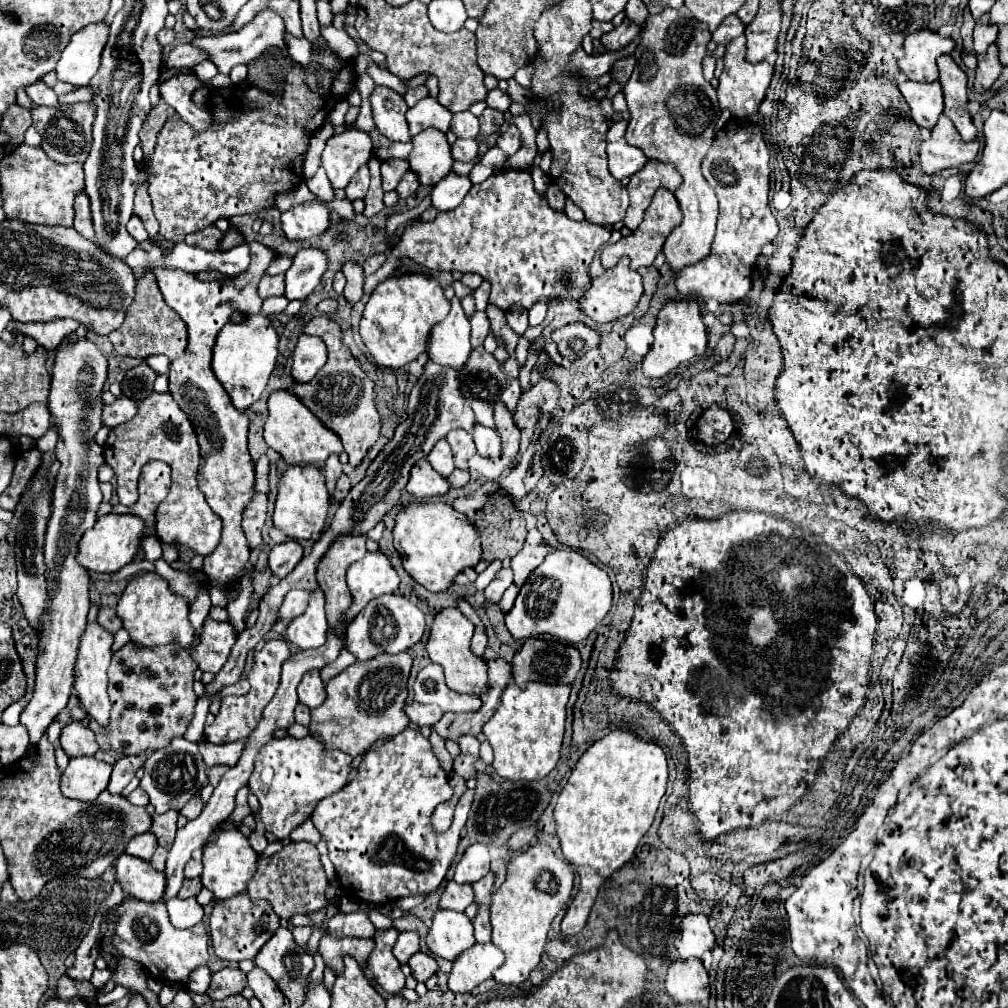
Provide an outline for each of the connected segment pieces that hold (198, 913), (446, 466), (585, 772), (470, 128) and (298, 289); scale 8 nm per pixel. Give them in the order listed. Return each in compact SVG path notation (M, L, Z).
M170 898L170 902L166 902L168 908L168 916L174 928L190 928L198 922L202 922L202 906L196 902L196 898Z
M442 438L442 442L438 442L434 446L434 450L426 456L426 460L432 464L432 468L442 474L444 478L450 476L450 472L454 470L454 462L452 462L452 450L446 442L446 438Z
M616 728L608 736L596 740L576 762L576 768L572 770L566 786L562 788L556 808L554 808L556 834L560 838L562 852L580 876L578 892L572 898L572 902L562 918L562 924L560 924L560 930L564 936L574 936L586 926L586 920L588 920L590 908L596 900L598 888L604 884L604 880L612 872L622 868L634 856L634 850L636 850L640 838L646 834L646 830L650 828L650 824L654 820L660 798L666 792L666 782L668 782L668 766L666 766L664 750L654 742L642 740L636 732L632 732L628 728Z
M458 112L452 116L452 126L450 130L458 138L476 138L478 136L478 118L472 112Z
M302 248L294 256L292 266L284 272L286 282L284 296L288 300L304 300L320 284L324 272L326 256L316 248Z

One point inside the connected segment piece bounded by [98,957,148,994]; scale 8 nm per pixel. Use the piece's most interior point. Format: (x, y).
(129, 974)

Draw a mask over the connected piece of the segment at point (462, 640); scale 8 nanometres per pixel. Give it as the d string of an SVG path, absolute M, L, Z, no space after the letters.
M444 608L436 614L434 624L430 628L430 636L426 642L428 658L444 668L446 684L458 692L476 692L480 694L486 688L486 662L470 652L470 644L474 634L474 624L458 610L458 608Z

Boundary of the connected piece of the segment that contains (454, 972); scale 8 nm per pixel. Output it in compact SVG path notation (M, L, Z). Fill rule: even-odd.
M492 942L474 944L470 950L458 954L448 976L448 988L456 994L472 992L480 982L492 978L492 972L502 966L504 954Z

